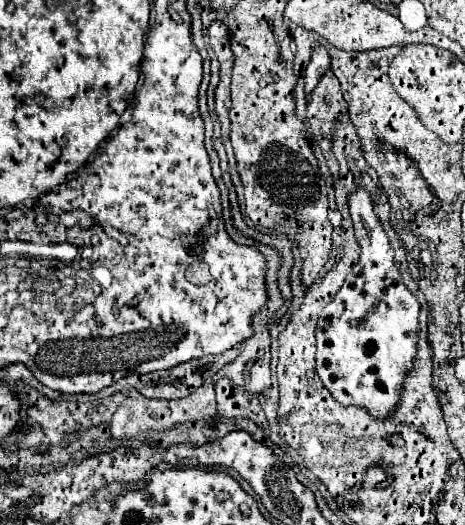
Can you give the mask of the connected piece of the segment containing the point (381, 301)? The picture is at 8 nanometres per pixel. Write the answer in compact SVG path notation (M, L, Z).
M357 189L349 197L349 209L355 225L355 237L361 245L359 263L353 267L351 275L343 283L341 291L329 303L319 321L317 321L317 373L323 385L329 389L333 399L343 405L355 405L367 409L375 419L387 419L401 403L403 381L413 371L413 363L417 357L417 335L419 335L419 301L405 287L399 271L399 263L395 261L393 245L379 223L379 217L373 211L371 197L365 189Z

